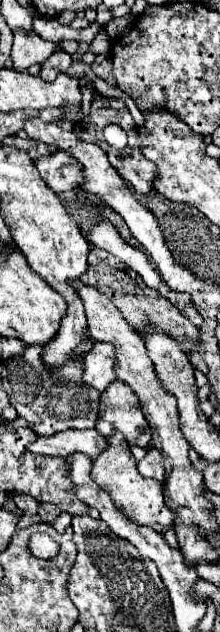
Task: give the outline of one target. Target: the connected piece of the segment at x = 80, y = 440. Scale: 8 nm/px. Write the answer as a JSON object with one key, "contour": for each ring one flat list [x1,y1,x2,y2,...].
{"contour":[[67,429,53,433,49,437,37,437,35,443,29,445,29,451,49,455,49,457,67,457,73,453,83,453,89,459,95,459,107,447,107,439,99,435,97,429]]}

